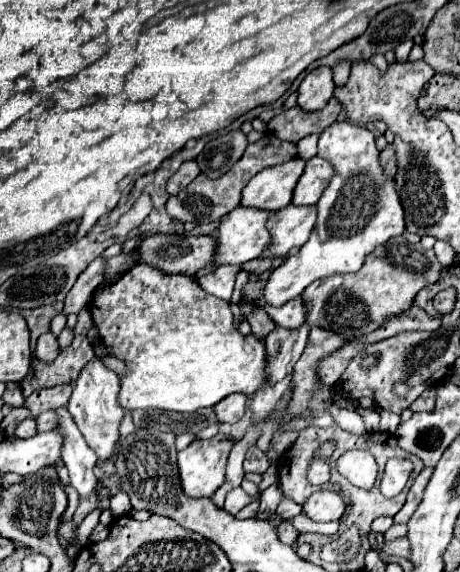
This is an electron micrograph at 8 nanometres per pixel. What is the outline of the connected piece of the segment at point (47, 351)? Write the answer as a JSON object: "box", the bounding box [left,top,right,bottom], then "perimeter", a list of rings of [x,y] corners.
{"box":[35,333,61,363],"perimeter":[[[45,333],[45,335],[39,337],[39,341],[37,341],[37,351],[35,351],[35,355],[37,355],[39,361],[51,363],[59,353],[61,353],[61,349],[59,349],[57,337],[55,337],[53,333]]]}

